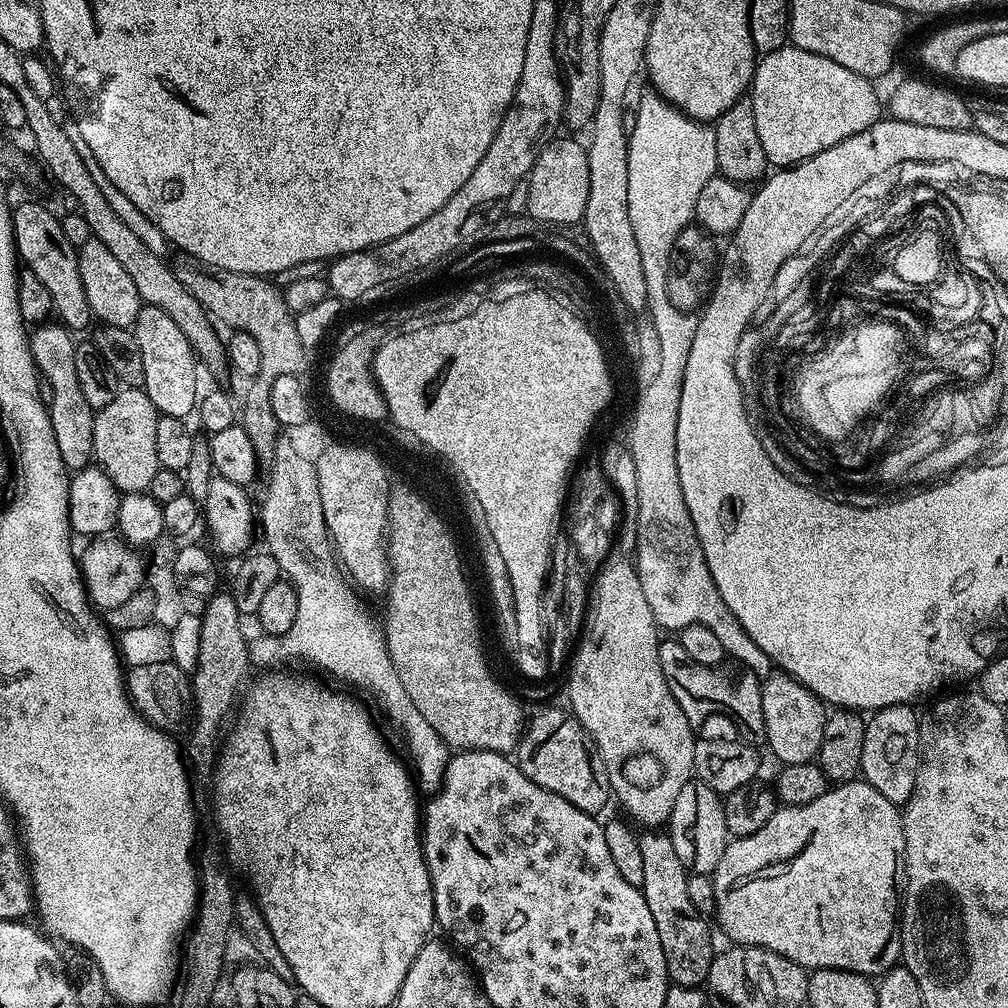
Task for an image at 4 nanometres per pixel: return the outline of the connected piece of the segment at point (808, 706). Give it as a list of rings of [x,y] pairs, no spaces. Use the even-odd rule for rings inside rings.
[[[776,670],[763,681],[762,714],[766,718],[766,748],[780,759],[781,765],[807,764],[820,755],[822,730],[826,705],[811,689],[801,684],[796,677],[783,670]]]

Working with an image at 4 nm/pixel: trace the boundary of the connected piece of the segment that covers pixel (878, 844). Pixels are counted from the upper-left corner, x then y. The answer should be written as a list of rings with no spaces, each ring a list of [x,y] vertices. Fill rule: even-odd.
[[[863,779],[840,782],[829,787],[828,792],[822,794],[822,798],[814,798],[814,802],[777,807],[770,822],[766,822],[762,830],[749,836],[729,839],[720,861],[710,873],[715,900],[714,917],[720,923],[721,930],[737,945],[765,948],[774,954],[782,954],[782,958],[790,958],[806,970],[841,968],[872,978],[877,975],[876,959],[887,950],[891,940],[893,943],[898,932],[898,858],[903,855],[904,821],[901,809],[882,798],[882,794],[878,794],[878,790],[874,790],[874,786],[870,786]]]

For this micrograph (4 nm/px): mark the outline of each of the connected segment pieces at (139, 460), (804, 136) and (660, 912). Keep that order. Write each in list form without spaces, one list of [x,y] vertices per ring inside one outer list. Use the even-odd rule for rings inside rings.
[[[121,387],[110,406],[99,409],[94,418],[95,463],[115,482],[119,492],[148,492],[161,466],[156,449],[156,428],[161,413],[143,388]]]
[[[785,46],[767,53],[757,63],[756,73],[752,75],[752,87],[750,89],[750,99],[752,101],[752,109],[754,110],[754,123],[758,126],[758,139],[762,142],[762,150],[766,154],[769,165],[773,169],[783,170],[801,164],[803,160],[808,160],[811,156],[822,154],[826,150],[830,150],[830,146],[834,146],[838,142],[842,142],[846,138],[850,138],[854,134],[858,134],[862,130],[866,130],[870,125],[875,124],[882,116],[882,100],[876,97],[876,92],[872,89],[873,81],[867,76],[859,76],[854,74],[854,70],[846,70],[846,66],[838,66],[838,62],[834,62],[825,56],[819,56],[813,52],[807,52],[795,46]]]
[[[648,834],[648,837],[645,835],[640,842],[646,873],[642,889],[646,906],[650,906],[650,914],[654,914],[654,922],[658,926],[658,938],[662,938],[669,981],[678,987],[699,989],[707,981],[712,965],[712,936],[704,921],[707,919],[701,912],[694,910],[694,902],[690,902],[689,873],[674,854],[671,835],[656,835],[660,834]]]

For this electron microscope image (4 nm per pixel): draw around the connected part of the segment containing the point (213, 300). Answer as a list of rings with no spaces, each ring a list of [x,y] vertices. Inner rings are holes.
[[[177,251],[175,255],[170,260],[172,272],[178,282],[182,282],[182,286],[186,286],[186,290],[190,290],[194,298],[198,298],[213,321],[220,323],[221,320],[229,330],[245,332],[260,341],[266,381],[283,376],[300,376],[303,373],[306,350],[302,342],[298,342],[296,316],[286,306],[283,291],[279,287],[276,289],[269,277],[251,276],[201,264],[188,252]]]

